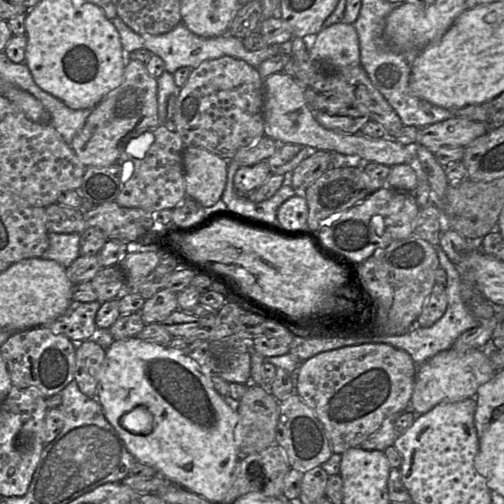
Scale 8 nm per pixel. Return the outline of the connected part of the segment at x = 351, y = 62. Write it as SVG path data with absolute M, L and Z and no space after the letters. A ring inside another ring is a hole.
M337 23L317 34L309 58L333 69L361 65L360 43L353 24Z

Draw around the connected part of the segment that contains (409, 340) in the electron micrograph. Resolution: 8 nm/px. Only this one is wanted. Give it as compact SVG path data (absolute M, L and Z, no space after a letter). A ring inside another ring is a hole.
M439 245L436 246L436 252L439 259L439 265L446 271L447 274L447 282L445 286L448 304L443 316L430 327L422 328L419 326L414 326L408 332L401 335L374 335L368 338L370 342L389 344L397 349L407 352L417 366L424 363L426 360L435 356L439 352L452 348L454 342L462 333L479 325L479 320L473 316L462 298L461 277L458 270Z

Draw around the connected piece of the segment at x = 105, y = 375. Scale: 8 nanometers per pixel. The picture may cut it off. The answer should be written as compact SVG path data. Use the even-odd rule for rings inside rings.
M138 337L125 340L115 340L108 349L106 349L105 359L99 373L97 384L96 399L102 406L106 419L118 432L128 451L133 455L137 462L149 465L158 471L158 475L167 478L172 484L189 490L209 502L221 503L227 495L232 482L234 469L239 461L239 449L241 446L241 425L237 413L237 402L230 401L230 397L223 398L213 387L211 375L207 370L201 368L185 352L172 350L162 347L156 343L145 342ZM139 406L146 407L153 416L153 429L149 434L133 434L128 430L131 424L131 412Z

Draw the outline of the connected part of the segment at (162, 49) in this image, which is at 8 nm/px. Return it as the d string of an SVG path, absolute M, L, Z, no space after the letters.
M119 17L111 20L114 27L119 33L122 47L126 53L131 53L137 49L147 49L154 55L159 56L165 63L164 73L156 78L158 86L157 102L160 124L165 122L167 116L168 99L177 95L178 88L175 85L173 73L181 67L197 68L202 62L212 59L217 59L223 56L231 56L245 61L249 65L257 68L263 61L274 57L280 53L290 53L289 44L285 50L285 44L271 45L260 51L249 51L243 44L243 39L232 36L229 33L211 38L205 38L192 33L182 22L173 30L162 35L141 35L135 33L129 28Z

